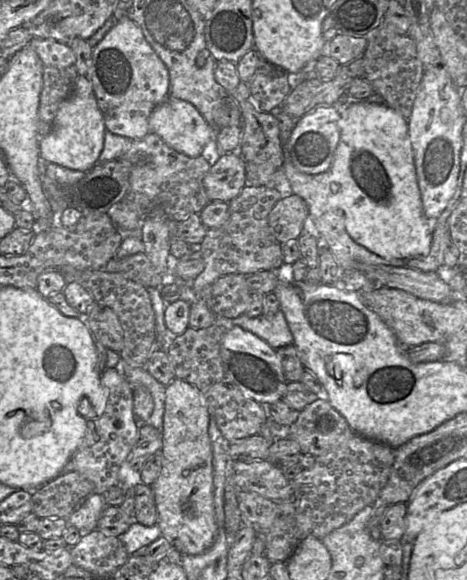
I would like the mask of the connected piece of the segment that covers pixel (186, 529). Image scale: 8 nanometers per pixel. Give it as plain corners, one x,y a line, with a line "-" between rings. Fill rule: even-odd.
174,378
165,389
162,430
162,469
150,485
158,513
157,525
173,548
182,555
199,555
213,544
218,532
214,509
213,453
208,432
209,412
202,392

